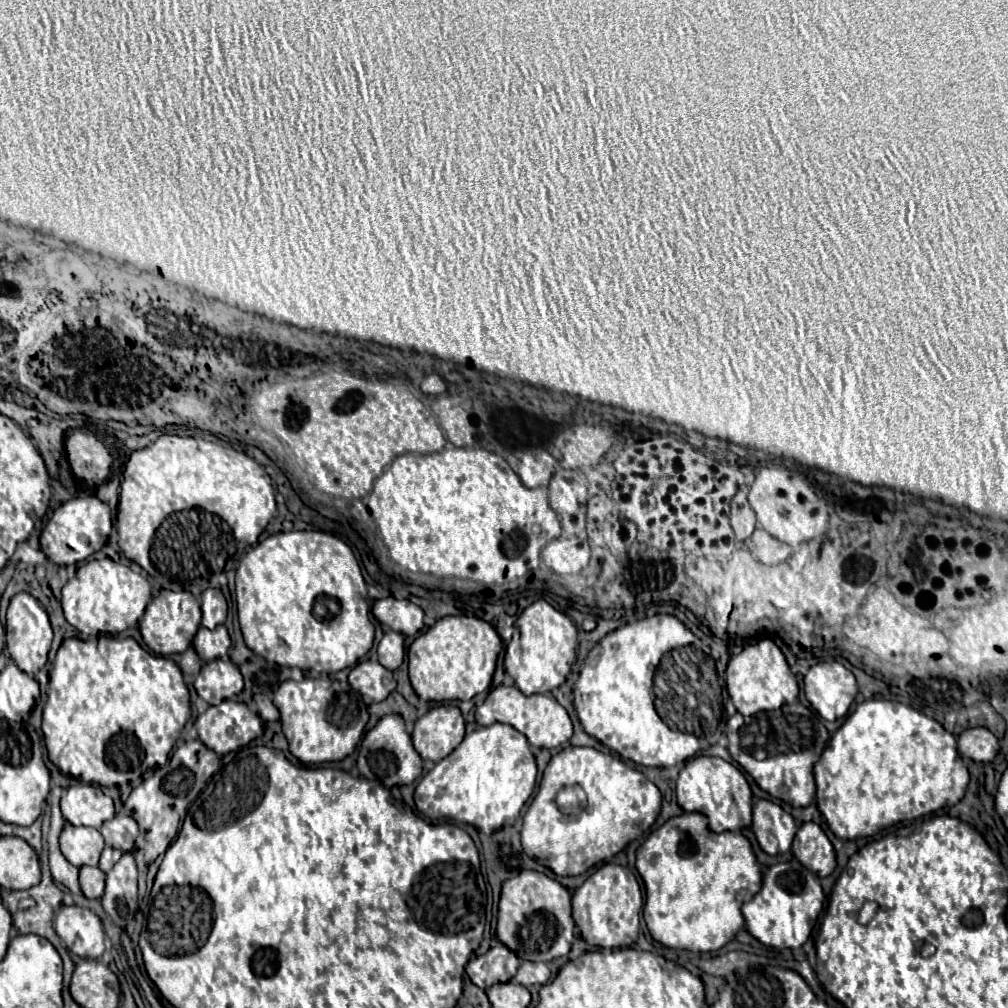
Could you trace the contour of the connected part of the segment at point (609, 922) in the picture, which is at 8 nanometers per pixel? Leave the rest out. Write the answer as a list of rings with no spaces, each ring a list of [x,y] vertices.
[[[618,864],[600,866],[572,896],[572,918],[580,928],[580,936],[600,948],[632,946],[640,932],[642,892],[632,874]]]

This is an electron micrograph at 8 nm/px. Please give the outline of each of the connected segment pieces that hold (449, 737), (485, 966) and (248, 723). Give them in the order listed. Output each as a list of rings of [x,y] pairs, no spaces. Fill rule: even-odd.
[[[452,704],[436,706],[416,720],[412,742],[422,760],[440,762],[464,738],[464,718]]]
[[[496,944],[484,956],[472,958],[466,966],[466,974],[478,988],[488,988],[496,982],[510,982],[514,976],[512,960],[516,960],[516,970],[518,970],[520,962],[516,954],[504,948],[502,944]]]
[[[224,700],[218,706],[210,706],[204,714],[200,714],[194,722],[200,740],[212,748],[218,756],[224,756],[228,752],[234,752],[236,748],[246,746],[248,742],[256,740],[262,736],[262,720],[258,714],[250,712],[248,706],[244,702],[236,702],[236,700]]]

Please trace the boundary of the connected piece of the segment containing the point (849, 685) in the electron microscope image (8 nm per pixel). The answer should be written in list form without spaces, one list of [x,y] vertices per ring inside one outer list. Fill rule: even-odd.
[[[818,662],[804,676],[804,692],[824,720],[846,716],[858,686],[854,674],[840,662]]]

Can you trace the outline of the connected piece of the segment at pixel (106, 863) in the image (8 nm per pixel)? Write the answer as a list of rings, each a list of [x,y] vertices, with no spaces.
[[[106,846],[104,852],[102,852],[102,856],[100,856],[100,870],[102,872],[108,872],[120,858],[122,858],[122,852],[120,850]]]

